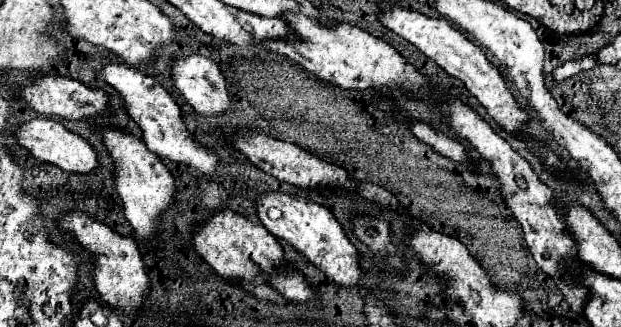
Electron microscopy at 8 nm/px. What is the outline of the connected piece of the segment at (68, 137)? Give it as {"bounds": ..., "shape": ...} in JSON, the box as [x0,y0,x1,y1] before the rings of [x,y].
{"bounds":[16,117,100,173],"shape":[[[40,117],[40,119],[32,119],[32,121],[24,123],[16,131],[16,137],[18,137],[18,143],[32,153],[32,157],[36,157],[38,161],[44,161],[44,163],[58,165],[64,171],[70,171],[70,173],[92,173],[92,171],[100,169],[98,151],[86,139],[82,139],[80,135],[68,131],[62,123],[54,121],[52,117]]]}

